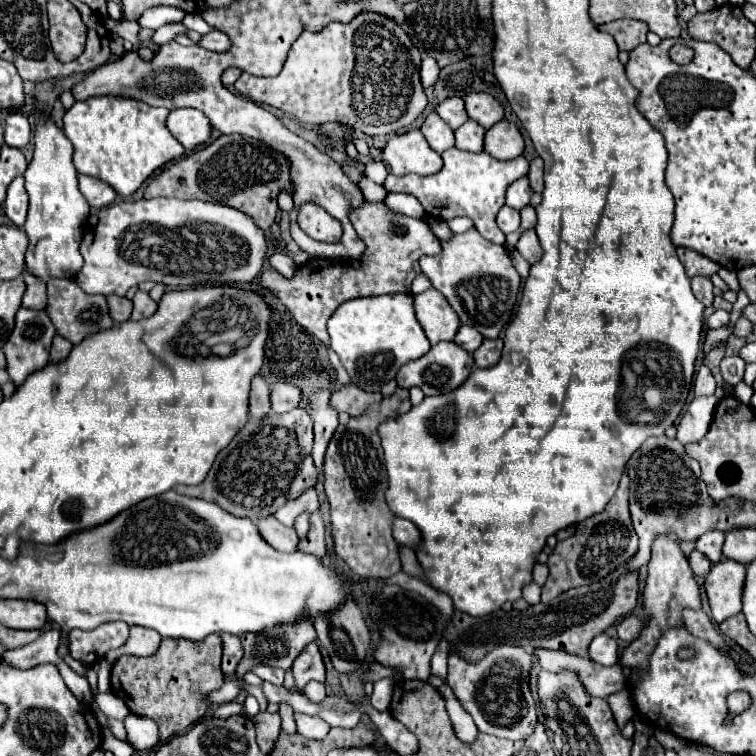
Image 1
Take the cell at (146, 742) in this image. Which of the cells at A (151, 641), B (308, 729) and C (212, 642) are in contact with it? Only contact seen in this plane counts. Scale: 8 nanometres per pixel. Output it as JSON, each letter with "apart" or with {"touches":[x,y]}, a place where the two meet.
{"A":"apart","B":"apart","C":{"touches":[150,719]}}

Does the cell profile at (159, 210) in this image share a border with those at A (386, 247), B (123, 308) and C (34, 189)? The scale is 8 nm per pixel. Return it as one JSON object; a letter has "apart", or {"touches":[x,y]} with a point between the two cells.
{"A":{"touches":[261,270]},"B":{"touches":[116,295]},"C":{"touches":[80,244]}}

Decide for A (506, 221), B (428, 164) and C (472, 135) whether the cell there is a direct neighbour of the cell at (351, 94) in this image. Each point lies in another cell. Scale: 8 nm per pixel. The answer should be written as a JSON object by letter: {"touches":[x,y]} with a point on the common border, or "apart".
{"A":"apart","B":{"touches":[400,132]},"C":"apart"}

